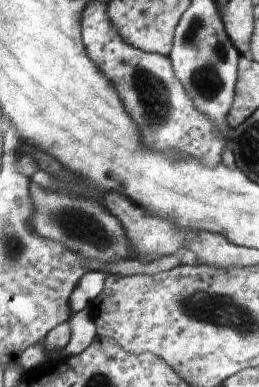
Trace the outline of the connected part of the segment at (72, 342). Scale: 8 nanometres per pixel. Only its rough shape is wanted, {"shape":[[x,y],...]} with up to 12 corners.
{"shape":[[89,308],[73,313],[71,333],[62,354],[88,349],[98,335]]}

